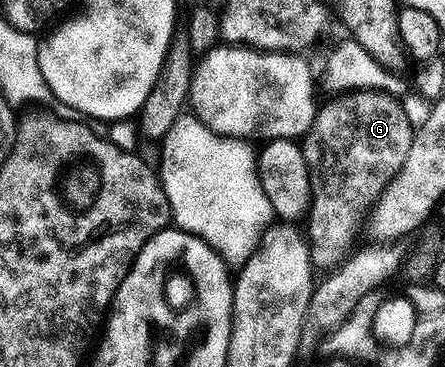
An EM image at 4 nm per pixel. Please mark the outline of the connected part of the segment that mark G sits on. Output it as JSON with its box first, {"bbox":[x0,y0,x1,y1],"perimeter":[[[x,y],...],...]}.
{"bbox":[301,88,416,270],"perimeter":[[[364,88],[355,90],[353,92],[344,92],[335,95],[326,105],[319,107],[314,113],[314,121],[312,126],[306,132],[304,139],[301,141],[302,153],[306,159],[306,164],[310,168],[310,188],[312,191],[311,206],[308,213],[308,221],[310,220],[310,232],[308,231],[308,240],[312,245],[310,249],[310,262],[314,265],[315,269],[322,270],[322,268],[331,269],[337,265],[346,255],[346,247],[349,246],[353,240],[354,235],[358,232],[358,227],[363,227],[364,221],[369,217],[370,210],[380,197],[382,191],[390,185],[390,180],[402,168],[404,158],[408,158],[408,150],[412,150],[412,138],[414,137],[416,128],[412,123],[410,125],[410,116],[402,109],[403,101],[399,97],[392,96],[387,92],[379,91],[377,88]]]}

